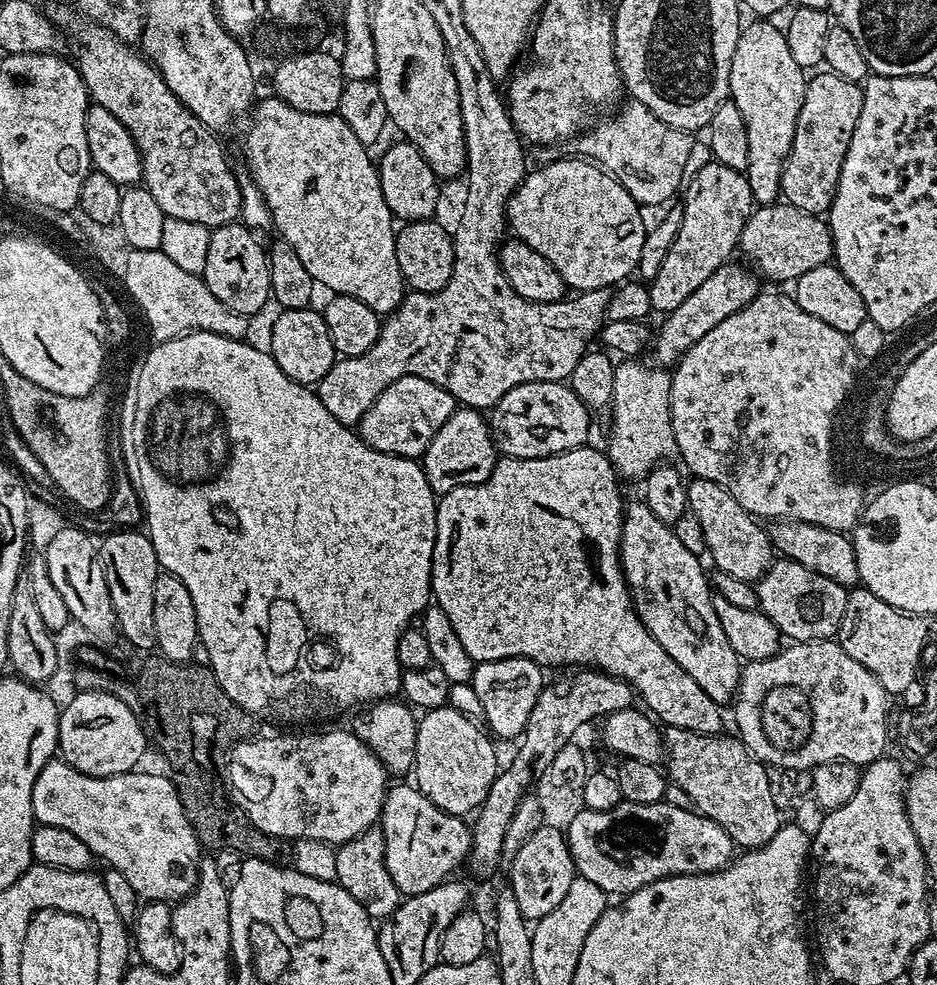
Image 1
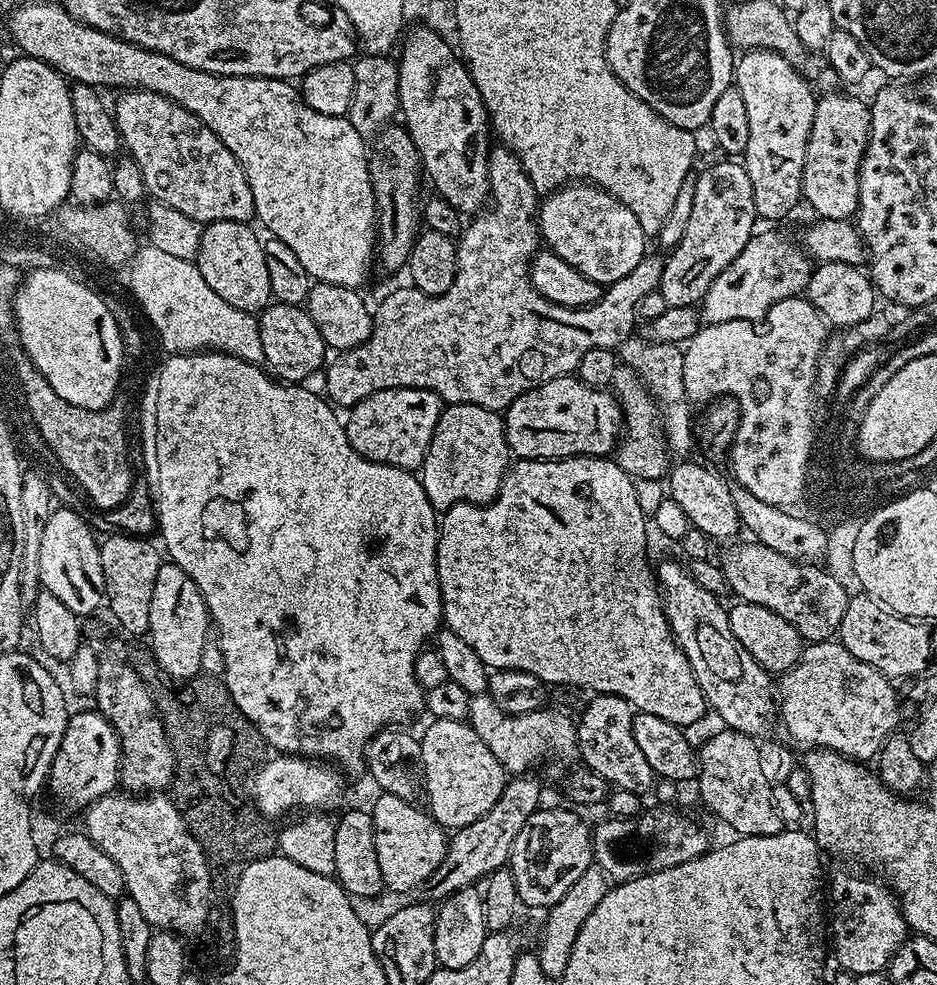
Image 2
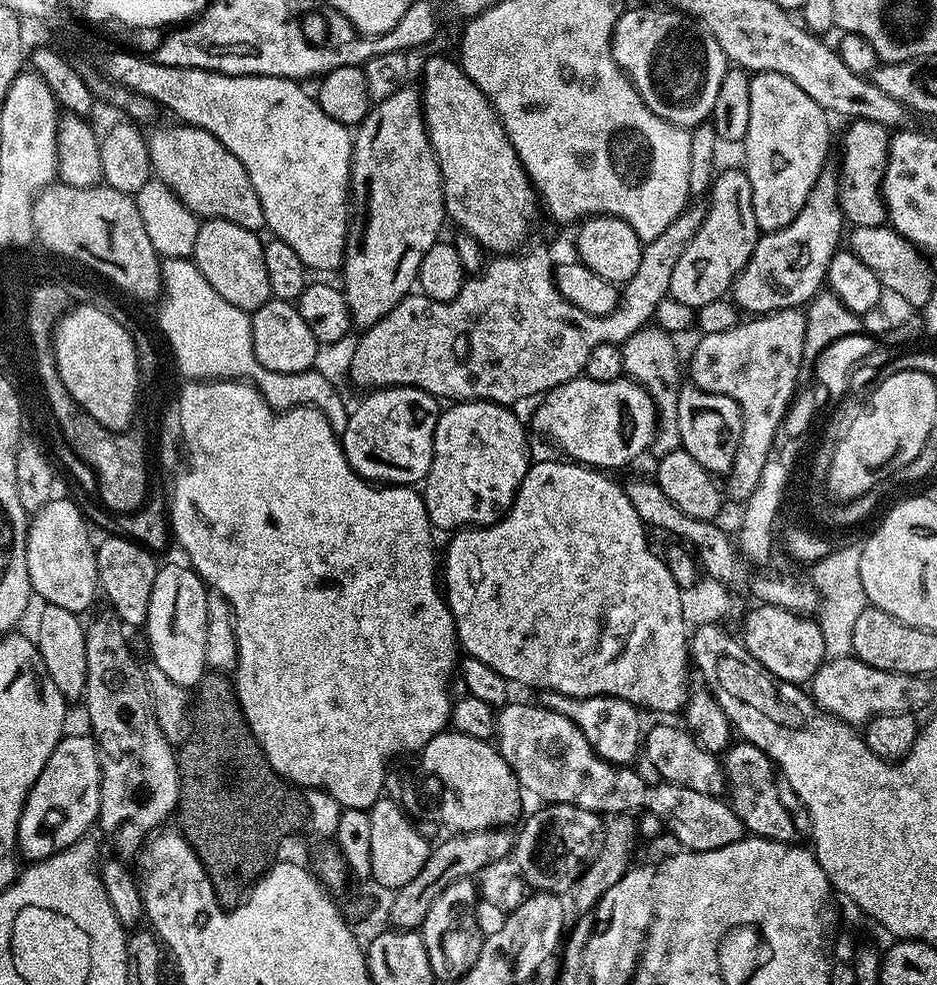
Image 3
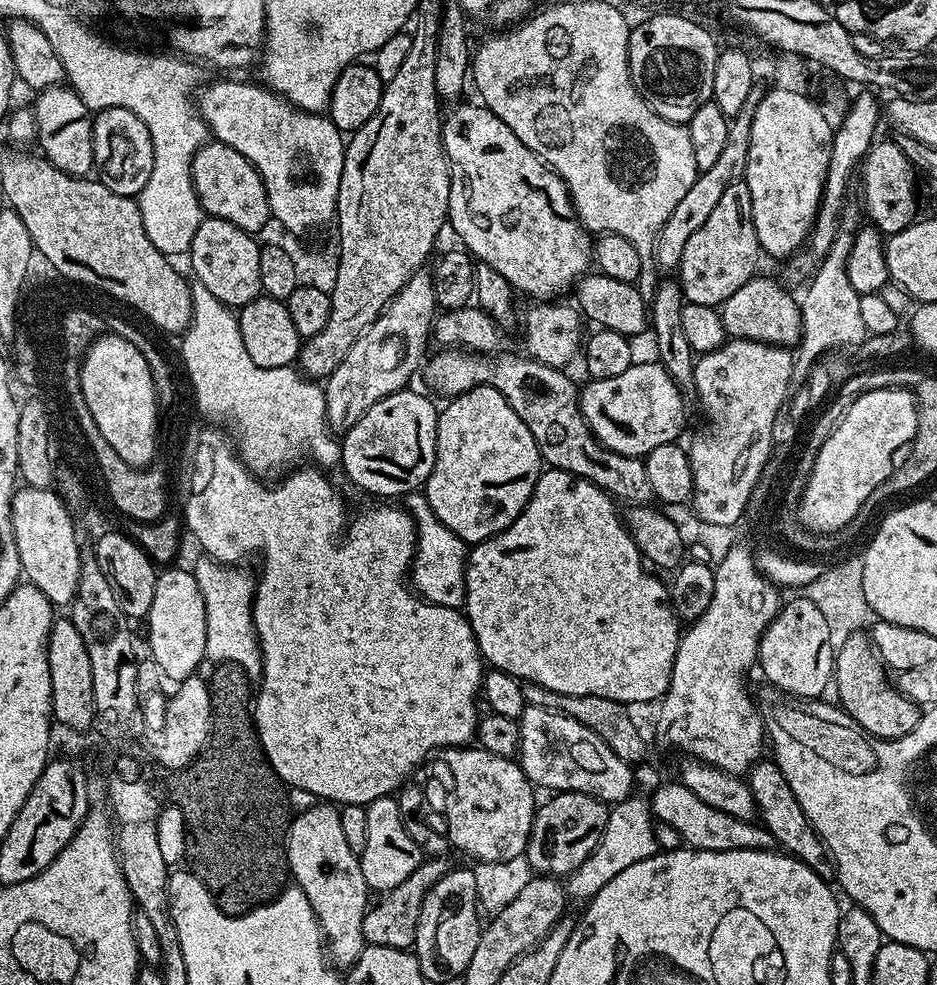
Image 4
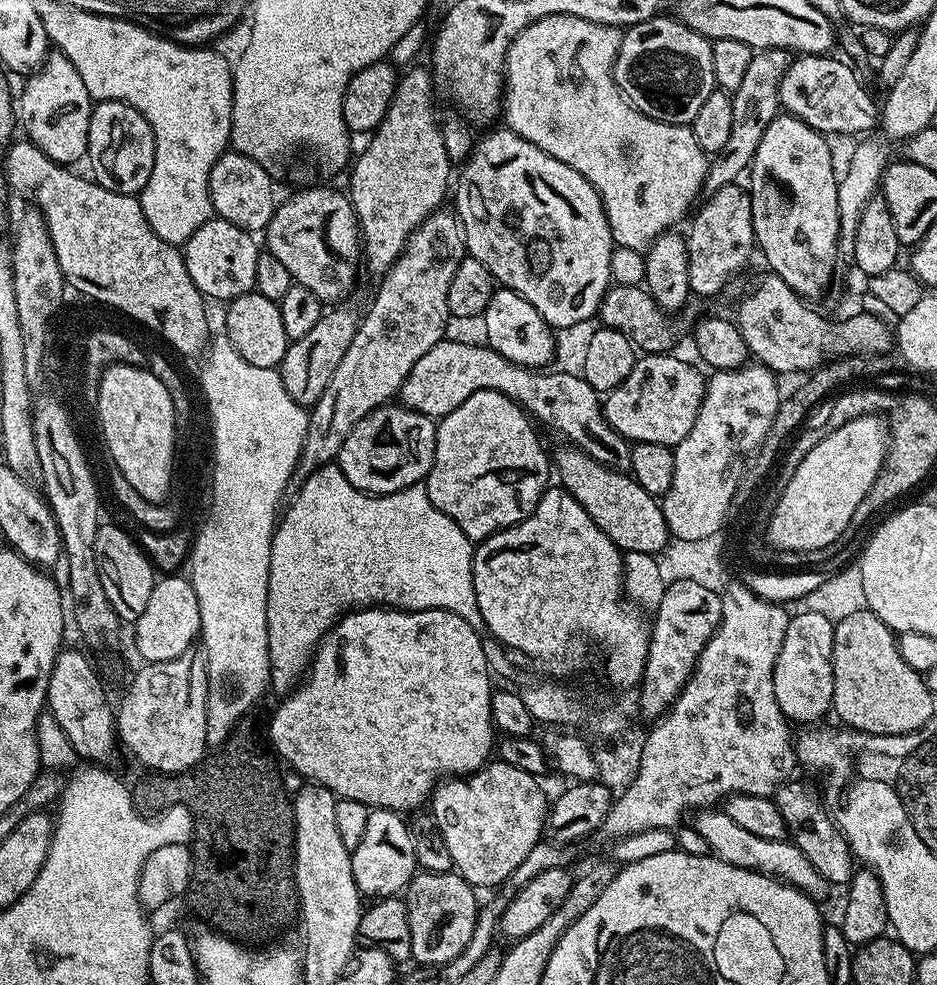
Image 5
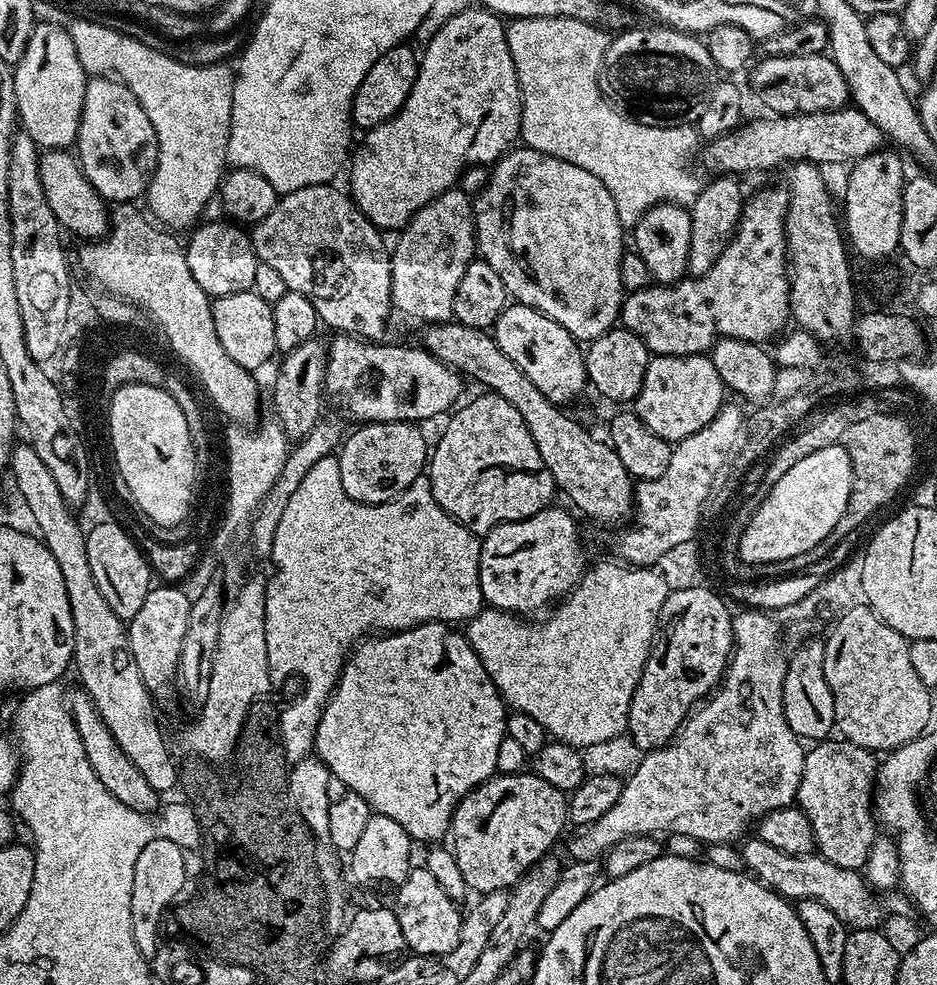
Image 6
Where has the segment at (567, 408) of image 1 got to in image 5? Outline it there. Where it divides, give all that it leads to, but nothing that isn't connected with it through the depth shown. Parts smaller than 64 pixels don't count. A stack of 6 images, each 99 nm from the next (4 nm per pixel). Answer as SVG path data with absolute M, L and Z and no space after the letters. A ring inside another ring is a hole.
M644 354L630 370L626 382L603 397L602 407L606 422L629 442L658 442L672 448L694 426L704 397L705 373L673 354Z

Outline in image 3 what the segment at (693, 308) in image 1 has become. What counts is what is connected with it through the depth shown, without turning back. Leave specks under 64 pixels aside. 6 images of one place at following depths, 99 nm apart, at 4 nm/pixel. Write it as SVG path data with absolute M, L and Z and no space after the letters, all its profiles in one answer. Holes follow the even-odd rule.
M825 170L821 172L818 182L814 182L810 198L806 198L806 206L798 210L798 218L794 218L794 222L790 222L790 226L782 230L763 233L756 241L754 254L750 254L750 262L746 262L746 266L738 273L731 286L732 303L741 313L748 312L744 314L771 314L781 312L783 308L800 308L807 305L825 287L828 267L841 247L845 232L846 221L838 199L838 176L835 171Z

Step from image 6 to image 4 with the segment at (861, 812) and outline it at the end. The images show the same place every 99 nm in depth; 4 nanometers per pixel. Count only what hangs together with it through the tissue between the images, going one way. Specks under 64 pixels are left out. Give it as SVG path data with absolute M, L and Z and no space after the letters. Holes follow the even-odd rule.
M771 758L760 759L757 764L752 765L746 779L752 787L759 819L764 827L770 830L777 845L785 853L796 856L806 866L810 866L819 876L831 877L834 865L826 855L824 843L820 841L820 836L814 825L806 818L802 806L798 806L798 798L794 798L794 790L790 790L782 770L776 766L775 760Z

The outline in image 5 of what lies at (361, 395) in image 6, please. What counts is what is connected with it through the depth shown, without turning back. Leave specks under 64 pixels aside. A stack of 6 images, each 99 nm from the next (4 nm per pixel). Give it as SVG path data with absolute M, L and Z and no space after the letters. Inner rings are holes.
M445 338L430 346L430 350L414 362L414 370L410 370L400 388L398 396L403 407L439 418L462 406L470 394L478 394L478 390L494 390L519 404L537 425L545 424L564 439L561 441L581 448L587 456L602 462L602 466L615 472L629 471L632 453L629 441L619 436L606 422L601 397L587 384L583 375L575 371L548 372L552 370L523 368L493 348L480 344Z

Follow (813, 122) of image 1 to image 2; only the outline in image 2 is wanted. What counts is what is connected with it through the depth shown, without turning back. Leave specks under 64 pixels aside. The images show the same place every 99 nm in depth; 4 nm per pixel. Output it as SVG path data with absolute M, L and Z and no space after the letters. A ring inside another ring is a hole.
M828 90L816 101L814 126L810 126L810 142L806 142L806 162L802 166L800 190L803 203L809 204L821 220L852 220L860 205L860 166L872 135L872 110L856 96L843 96L840 90Z

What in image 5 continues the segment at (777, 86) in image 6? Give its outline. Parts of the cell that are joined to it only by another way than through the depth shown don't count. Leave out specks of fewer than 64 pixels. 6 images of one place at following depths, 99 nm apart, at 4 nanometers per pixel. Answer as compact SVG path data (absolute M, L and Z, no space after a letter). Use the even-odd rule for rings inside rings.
M832 54L797 55L786 70L779 86L781 109L787 115L796 116L802 122L806 122L806 126L810 126L815 132L823 132L828 138L856 135L859 137L861 134L871 133L878 124L878 104L872 101L871 94L864 89L863 82L856 77L855 70L850 65L835 60L834 57L835 55Z

